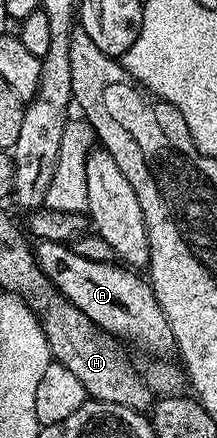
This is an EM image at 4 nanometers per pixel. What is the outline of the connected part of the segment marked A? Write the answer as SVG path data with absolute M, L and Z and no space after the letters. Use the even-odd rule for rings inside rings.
M39 240L34 247L39 269L72 305L105 333L136 343L148 351L173 350L175 341L165 313L158 307L152 284L127 266L79 256L69 244Z

